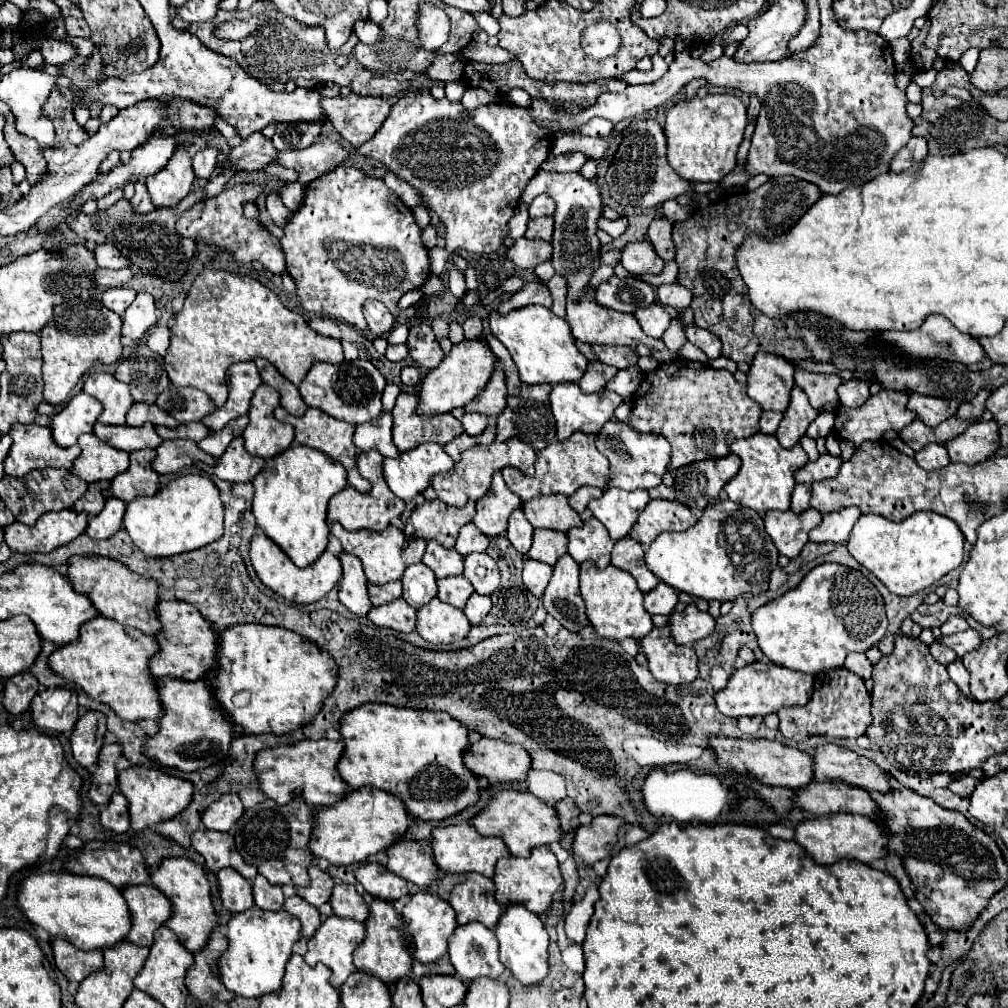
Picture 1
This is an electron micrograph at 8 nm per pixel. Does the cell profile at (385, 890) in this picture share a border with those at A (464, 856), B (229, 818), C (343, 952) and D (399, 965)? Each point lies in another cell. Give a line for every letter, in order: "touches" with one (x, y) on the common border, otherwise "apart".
A: apart
B: apart
C: apart
D: touches (383, 899)

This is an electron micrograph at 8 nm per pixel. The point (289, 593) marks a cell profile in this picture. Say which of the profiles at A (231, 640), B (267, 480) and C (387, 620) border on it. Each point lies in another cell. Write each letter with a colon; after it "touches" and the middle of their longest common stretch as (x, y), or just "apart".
A: apart
B: touches (286, 553)
C: apart

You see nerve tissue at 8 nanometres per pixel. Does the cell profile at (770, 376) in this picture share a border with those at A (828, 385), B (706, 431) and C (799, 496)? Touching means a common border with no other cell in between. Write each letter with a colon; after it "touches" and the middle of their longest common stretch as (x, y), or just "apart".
A: touches (793, 377)
B: touches (753, 399)
C: apart

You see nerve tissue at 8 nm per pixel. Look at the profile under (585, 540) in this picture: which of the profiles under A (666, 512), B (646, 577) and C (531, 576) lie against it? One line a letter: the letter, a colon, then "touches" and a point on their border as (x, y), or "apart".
A: apart
B: touches (611, 552)
C: apart

